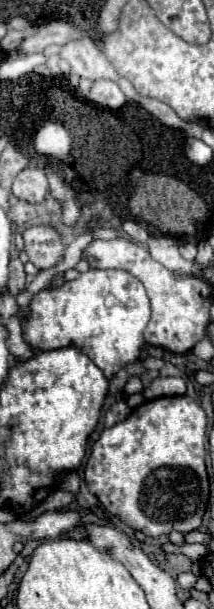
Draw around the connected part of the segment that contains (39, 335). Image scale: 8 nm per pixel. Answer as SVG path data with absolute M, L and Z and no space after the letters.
M89 269L75 281L35 293L25 309L17 311L27 345L39 351L77 347L111 379L119 369L135 363L145 343L143 331L151 317L151 301L143 283L123 269Z

